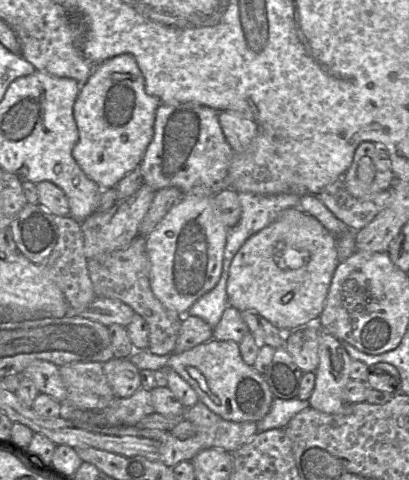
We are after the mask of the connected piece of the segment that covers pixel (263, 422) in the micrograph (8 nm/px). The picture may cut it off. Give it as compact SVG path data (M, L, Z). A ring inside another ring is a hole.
M274 398L268 413L256 422L258 432L284 428L298 412L308 408L308 400Z

